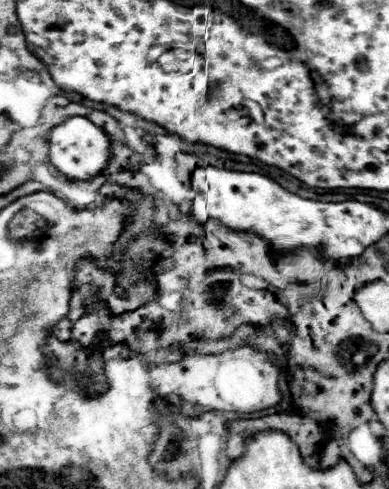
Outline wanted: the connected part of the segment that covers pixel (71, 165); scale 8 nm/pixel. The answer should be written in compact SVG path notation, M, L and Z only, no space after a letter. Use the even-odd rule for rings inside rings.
M70 117L64 123L60 123L60 127L56 125L50 131L48 141L50 141L50 161L52 161L52 165L56 167L56 163L58 163L56 169L60 173L64 173L68 179L88 181L106 167L106 161L108 161L108 155L110 155L110 151L108 151L110 141L106 137L106 133L100 127L94 127L86 117Z

